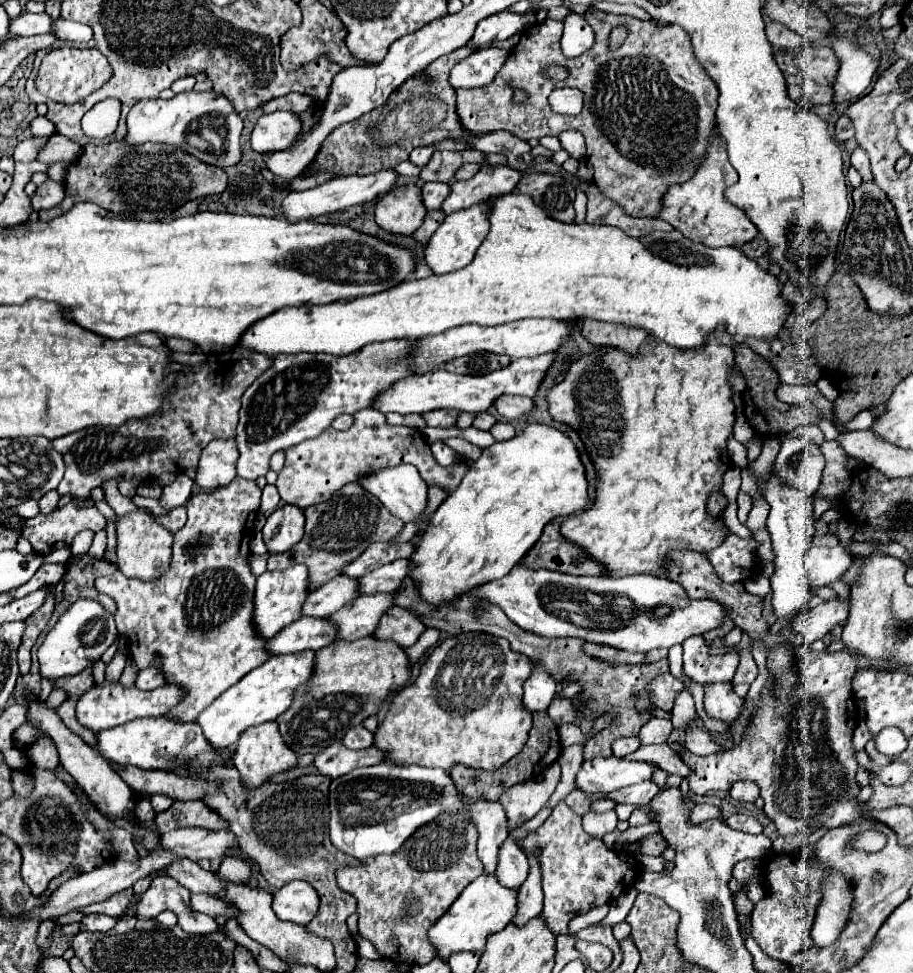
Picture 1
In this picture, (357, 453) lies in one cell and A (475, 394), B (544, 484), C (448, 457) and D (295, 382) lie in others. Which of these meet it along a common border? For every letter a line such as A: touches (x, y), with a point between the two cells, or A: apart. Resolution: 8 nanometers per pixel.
A: touches (377, 410)
B: touches (462, 479)
C: touches (441, 464)
D: touches (307, 438)

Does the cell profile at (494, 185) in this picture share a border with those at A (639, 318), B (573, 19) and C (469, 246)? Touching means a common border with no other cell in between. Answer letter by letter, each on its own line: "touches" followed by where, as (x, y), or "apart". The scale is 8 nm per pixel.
A: touches (500, 194)
B: apart
C: touches (465, 208)

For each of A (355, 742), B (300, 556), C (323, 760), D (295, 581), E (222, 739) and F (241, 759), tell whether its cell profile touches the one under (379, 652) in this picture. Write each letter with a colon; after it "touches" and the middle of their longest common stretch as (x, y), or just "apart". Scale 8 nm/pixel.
A: touches (349, 730)
B: apart
C: touches (328, 746)
D: apart
E: touches (313, 670)
F: touches (283, 740)

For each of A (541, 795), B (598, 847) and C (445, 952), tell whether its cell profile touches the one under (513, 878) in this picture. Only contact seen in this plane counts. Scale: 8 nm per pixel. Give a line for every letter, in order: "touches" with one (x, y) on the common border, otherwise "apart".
A: touches (532, 817)
B: touches (529, 832)
C: touches (502, 884)

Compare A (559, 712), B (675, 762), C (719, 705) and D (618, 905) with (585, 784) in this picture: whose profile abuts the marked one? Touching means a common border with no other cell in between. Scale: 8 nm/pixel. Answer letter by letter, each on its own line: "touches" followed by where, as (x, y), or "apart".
A: apart
B: touches (641, 760)
C: apart
D: apart

